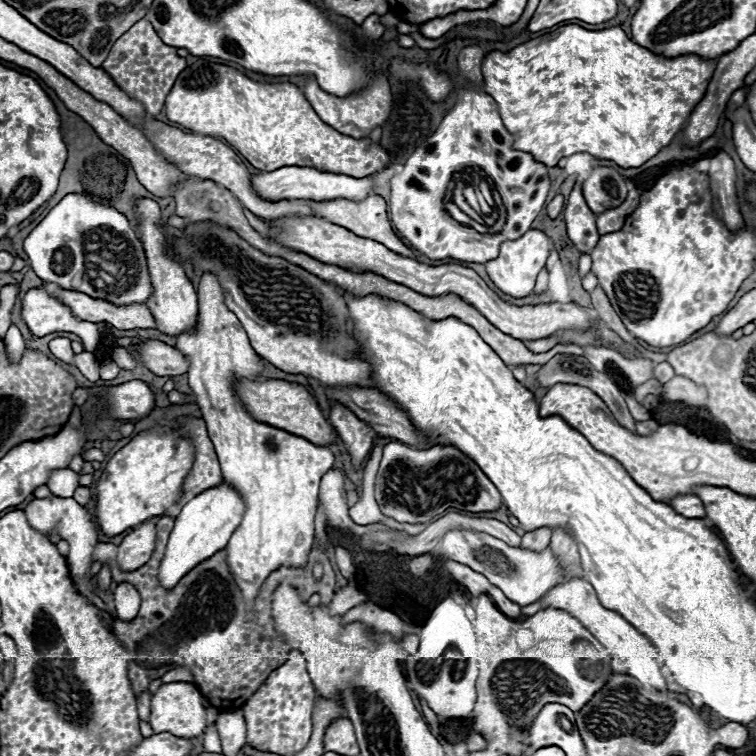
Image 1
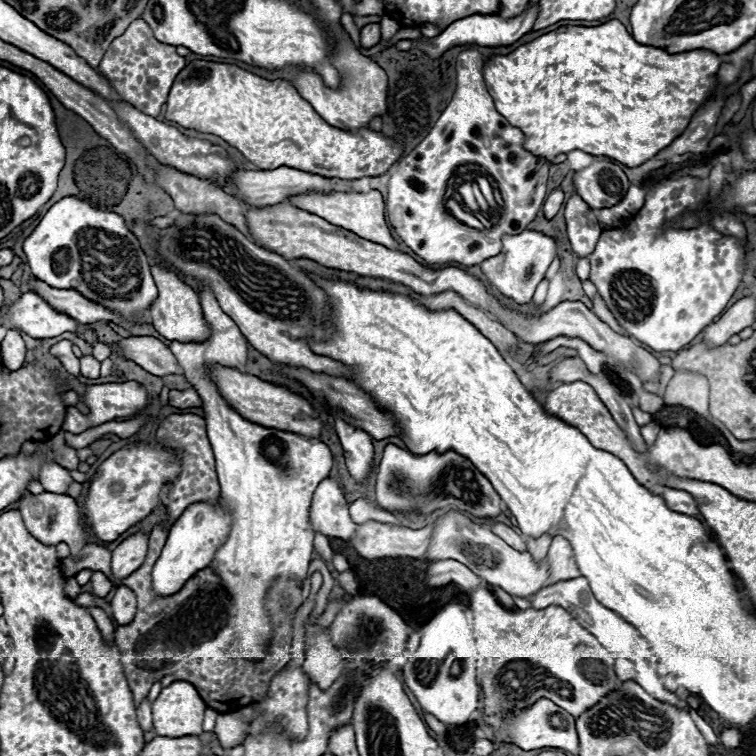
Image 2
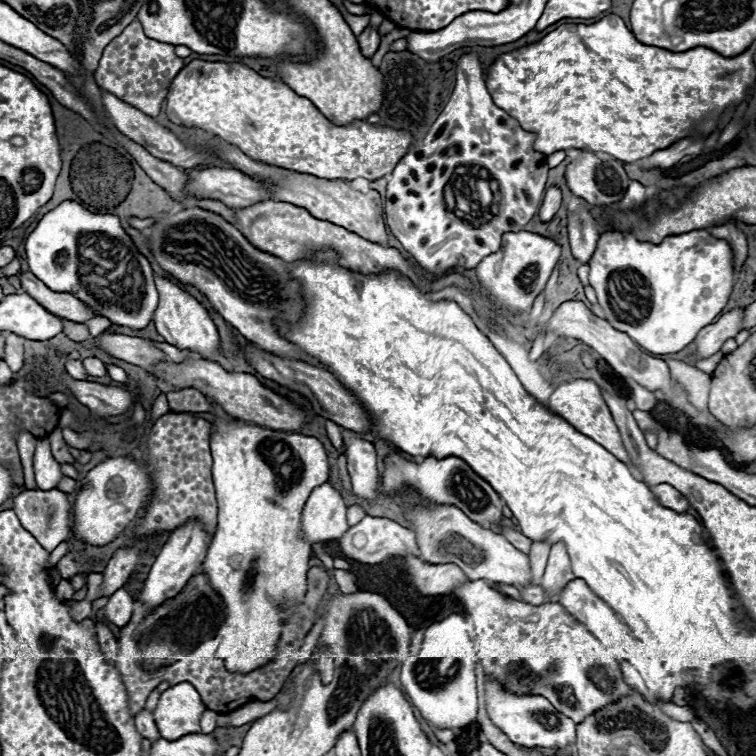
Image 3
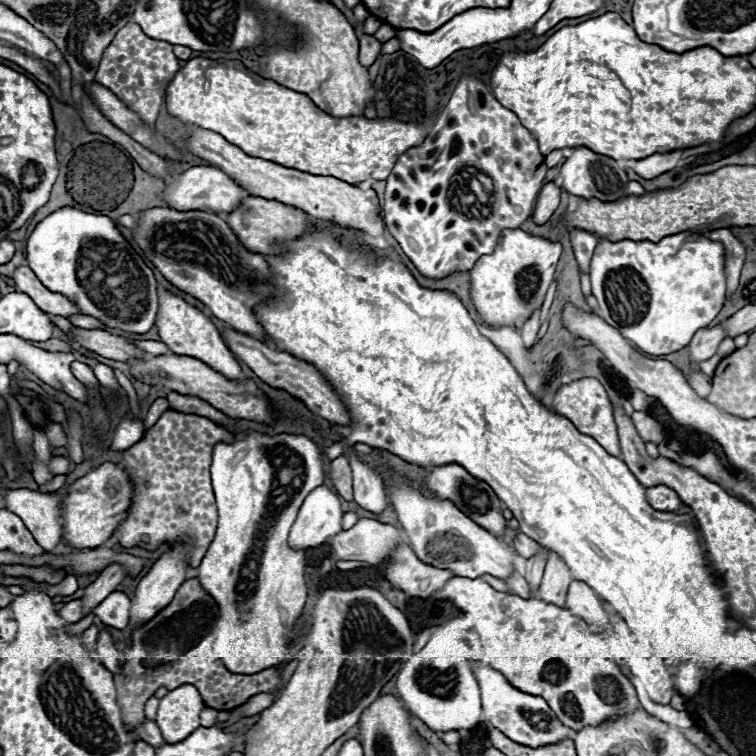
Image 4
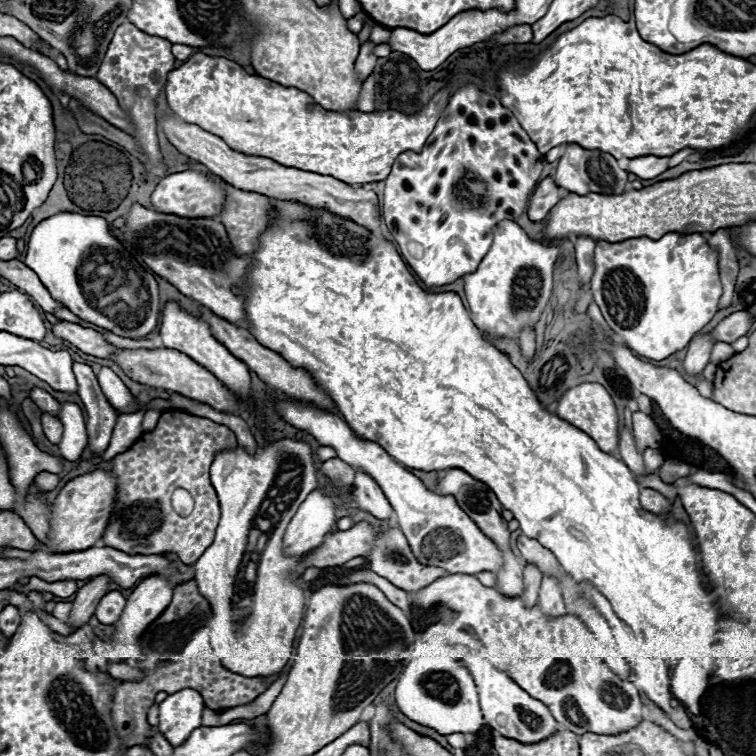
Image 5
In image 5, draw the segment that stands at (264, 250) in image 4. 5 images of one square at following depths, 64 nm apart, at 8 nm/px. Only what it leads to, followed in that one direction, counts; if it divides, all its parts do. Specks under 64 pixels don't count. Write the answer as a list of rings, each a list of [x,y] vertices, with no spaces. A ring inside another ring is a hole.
[[[224,184],[224,206],[218,220],[224,224],[236,256],[256,250],[260,232],[270,224],[270,212],[272,208],[266,196]]]

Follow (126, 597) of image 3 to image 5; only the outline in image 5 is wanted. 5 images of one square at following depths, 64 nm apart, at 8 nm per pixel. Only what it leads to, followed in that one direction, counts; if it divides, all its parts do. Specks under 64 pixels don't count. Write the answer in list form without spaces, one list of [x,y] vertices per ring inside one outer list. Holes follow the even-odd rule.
[[[118,590],[108,592],[108,594],[104,594],[104,598],[96,606],[96,618],[102,624],[112,624],[122,614],[124,606],[126,606],[126,598]]]

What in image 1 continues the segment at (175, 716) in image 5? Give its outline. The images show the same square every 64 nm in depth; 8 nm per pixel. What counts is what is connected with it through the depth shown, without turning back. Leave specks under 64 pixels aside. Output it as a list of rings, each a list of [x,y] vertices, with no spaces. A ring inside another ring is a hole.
[[[190,682],[162,684],[152,696],[150,726],[156,734],[170,732],[178,738],[196,738],[206,728],[202,694]]]

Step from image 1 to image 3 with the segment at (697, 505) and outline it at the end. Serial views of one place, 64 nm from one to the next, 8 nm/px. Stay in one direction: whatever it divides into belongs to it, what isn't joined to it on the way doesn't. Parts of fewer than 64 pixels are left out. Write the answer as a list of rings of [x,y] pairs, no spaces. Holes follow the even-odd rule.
[[[658,484],[652,488],[652,494],[656,496],[656,500],[664,506],[664,508],[670,508],[674,512],[686,512],[690,508],[690,502],[678,492],[674,490],[672,486],[668,484]]]

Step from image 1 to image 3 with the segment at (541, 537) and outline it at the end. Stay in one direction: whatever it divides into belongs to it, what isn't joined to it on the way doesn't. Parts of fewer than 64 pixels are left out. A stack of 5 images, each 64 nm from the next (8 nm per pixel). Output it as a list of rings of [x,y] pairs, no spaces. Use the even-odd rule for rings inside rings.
[[[546,542],[532,544],[532,554],[528,554],[528,556],[530,556],[530,572],[532,572],[534,584],[540,584],[540,578],[544,574],[544,566],[548,560],[548,552],[550,552],[550,544],[546,544]]]

